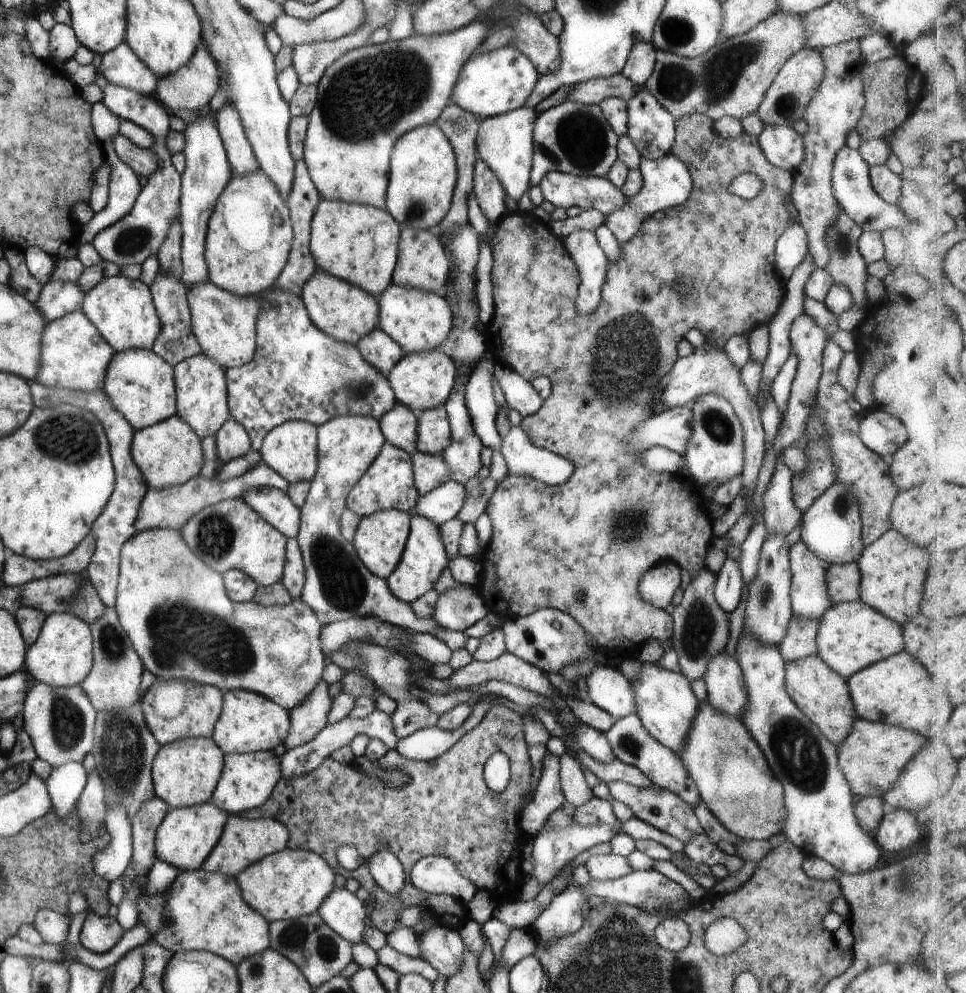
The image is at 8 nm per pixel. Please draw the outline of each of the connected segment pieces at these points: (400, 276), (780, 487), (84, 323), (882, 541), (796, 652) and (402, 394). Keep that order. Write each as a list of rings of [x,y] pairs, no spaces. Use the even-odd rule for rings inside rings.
[[[410,226],[403,227],[399,238],[399,253],[396,268],[393,272],[392,283],[406,288],[417,288],[426,292],[433,292],[438,296],[444,296],[450,270],[450,259],[440,234],[437,230],[416,230]]]
[[[777,455],[776,470],[772,474],[770,484],[764,492],[764,524],[766,536],[772,532],[787,534],[792,532],[801,523],[803,512],[794,508],[792,498],[793,472],[782,464],[782,458]]]
[[[74,310],[60,318],[47,322],[43,334],[42,366],[36,374],[36,382],[50,387],[68,390],[94,391],[102,389],[108,364],[115,350],[106,342],[98,329],[82,310]]]
[[[890,527],[878,540],[862,549],[857,564],[862,576],[860,601],[884,616],[904,625],[921,610],[922,590],[927,577],[930,552],[910,542],[896,527]]]
[[[792,615],[786,636],[779,644],[780,654],[785,662],[794,662],[798,658],[817,654],[816,636],[821,619],[804,620]]]
[[[440,348],[422,352],[406,353],[400,358],[388,377],[390,386],[395,392],[398,403],[404,404],[415,414],[436,408],[447,401],[456,378],[456,366],[450,356],[444,354]]]

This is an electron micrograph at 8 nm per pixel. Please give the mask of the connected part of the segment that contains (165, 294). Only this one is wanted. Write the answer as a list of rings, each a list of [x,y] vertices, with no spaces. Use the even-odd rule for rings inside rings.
[[[164,270],[164,272],[157,272],[149,289],[161,322],[160,332],[151,349],[170,366],[176,366],[182,360],[202,353],[200,343],[192,328],[190,305],[186,296],[187,286],[172,272]]]

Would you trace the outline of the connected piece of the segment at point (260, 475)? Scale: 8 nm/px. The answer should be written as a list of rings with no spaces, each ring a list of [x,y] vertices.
[[[260,463],[254,466],[252,470],[248,470],[241,476],[236,476],[236,478],[230,478],[226,482],[218,482],[216,477],[202,478],[198,475],[188,480],[188,482],[184,482],[184,484],[171,486],[170,488],[163,488],[162,490],[148,489],[142,499],[134,526],[139,531],[150,528],[166,528],[180,531],[182,526],[192,518],[192,515],[202,510],[202,508],[218,504],[218,502],[226,499],[242,499],[242,496],[248,490],[252,490],[252,488],[260,489],[264,488],[264,486],[279,488],[287,492],[290,483],[268,465]]]

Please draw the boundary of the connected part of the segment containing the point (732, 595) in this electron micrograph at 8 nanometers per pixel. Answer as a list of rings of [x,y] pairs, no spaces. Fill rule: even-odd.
[[[727,558],[721,570],[716,574],[716,584],[714,584],[716,602],[730,615],[742,600],[742,588],[745,582],[740,564],[736,560]]]

